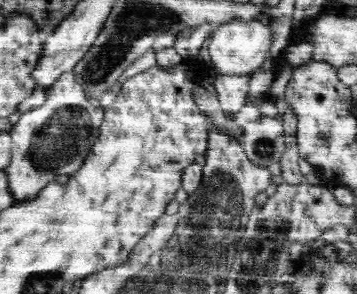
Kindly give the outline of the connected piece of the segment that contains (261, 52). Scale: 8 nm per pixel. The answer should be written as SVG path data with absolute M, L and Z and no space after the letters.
M266 20L250 22L233 22L212 30L212 41L209 45L211 62L217 73L226 75L246 75L261 66L270 56L269 52L276 41L276 29Z

